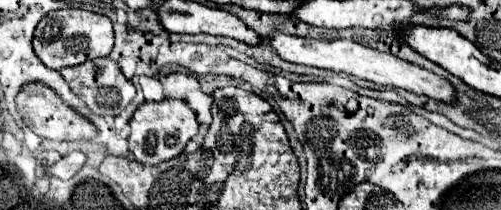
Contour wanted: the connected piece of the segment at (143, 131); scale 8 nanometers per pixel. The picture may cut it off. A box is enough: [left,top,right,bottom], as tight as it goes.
[130,99,200,165]

